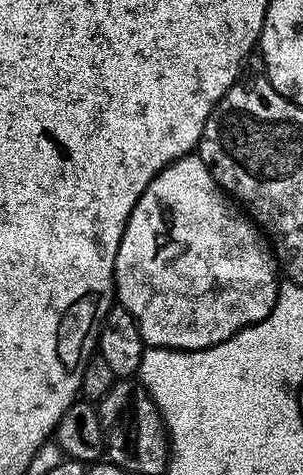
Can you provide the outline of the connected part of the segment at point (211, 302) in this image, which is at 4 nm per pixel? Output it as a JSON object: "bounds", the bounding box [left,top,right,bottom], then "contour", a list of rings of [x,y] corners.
{"bounds":[115,153,281,351],"contour":[[[192,153],[173,161],[165,169],[161,169],[161,173],[157,173],[157,177],[153,177],[153,181],[149,181],[145,193],[141,193],[137,205],[133,205],[133,213],[129,217],[129,221],[125,225],[125,233],[121,237],[121,249],[117,249],[115,293],[118,306],[124,307],[137,321],[137,325],[141,329],[141,337],[147,347],[168,347],[174,351],[200,351],[206,347],[217,345],[221,341],[233,337],[241,329],[252,327],[265,317],[269,317],[281,286],[280,280],[275,280],[275,271],[277,275],[277,260],[267,236],[232,202],[227,192],[209,173],[205,161],[201,161],[198,154]]]}

